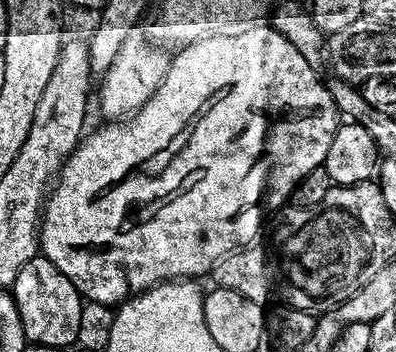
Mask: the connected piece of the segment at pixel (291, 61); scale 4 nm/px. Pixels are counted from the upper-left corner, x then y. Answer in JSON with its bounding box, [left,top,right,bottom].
[39,25,339,305]

